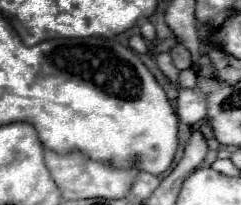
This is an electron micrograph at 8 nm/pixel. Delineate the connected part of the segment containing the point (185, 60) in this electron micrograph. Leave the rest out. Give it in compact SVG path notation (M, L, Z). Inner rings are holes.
M181 42L171 50L171 56L173 56L173 64L175 64L179 70L191 68L191 56L189 56L187 48L185 48Z

